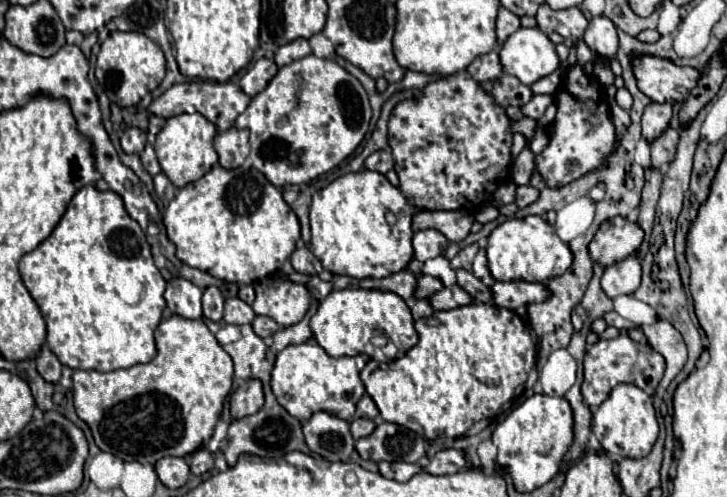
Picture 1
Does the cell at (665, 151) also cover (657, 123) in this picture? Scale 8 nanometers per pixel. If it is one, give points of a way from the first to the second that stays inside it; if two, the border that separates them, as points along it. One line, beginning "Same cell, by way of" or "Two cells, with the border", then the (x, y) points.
Two cells, with the border (650, 144), (654, 139), (658, 139), (658, 137), (661, 137), (666, 132), (666, 129), (669, 128)

